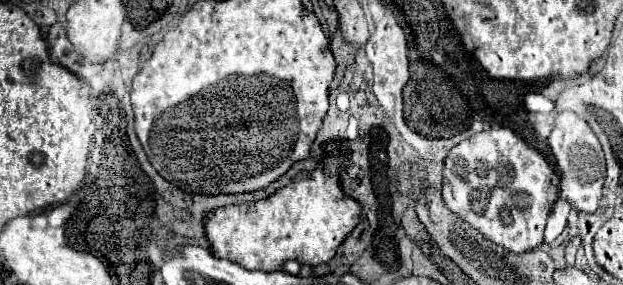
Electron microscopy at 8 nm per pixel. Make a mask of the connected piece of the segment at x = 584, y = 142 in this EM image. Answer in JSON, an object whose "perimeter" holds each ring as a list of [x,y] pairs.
{"perimeter":[[[572,111],[560,113],[548,137],[548,145],[556,159],[556,169],[560,175],[560,199],[566,199],[576,211],[594,213],[602,201],[606,165],[602,147],[592,129],[588,127],[588,123]]]}

